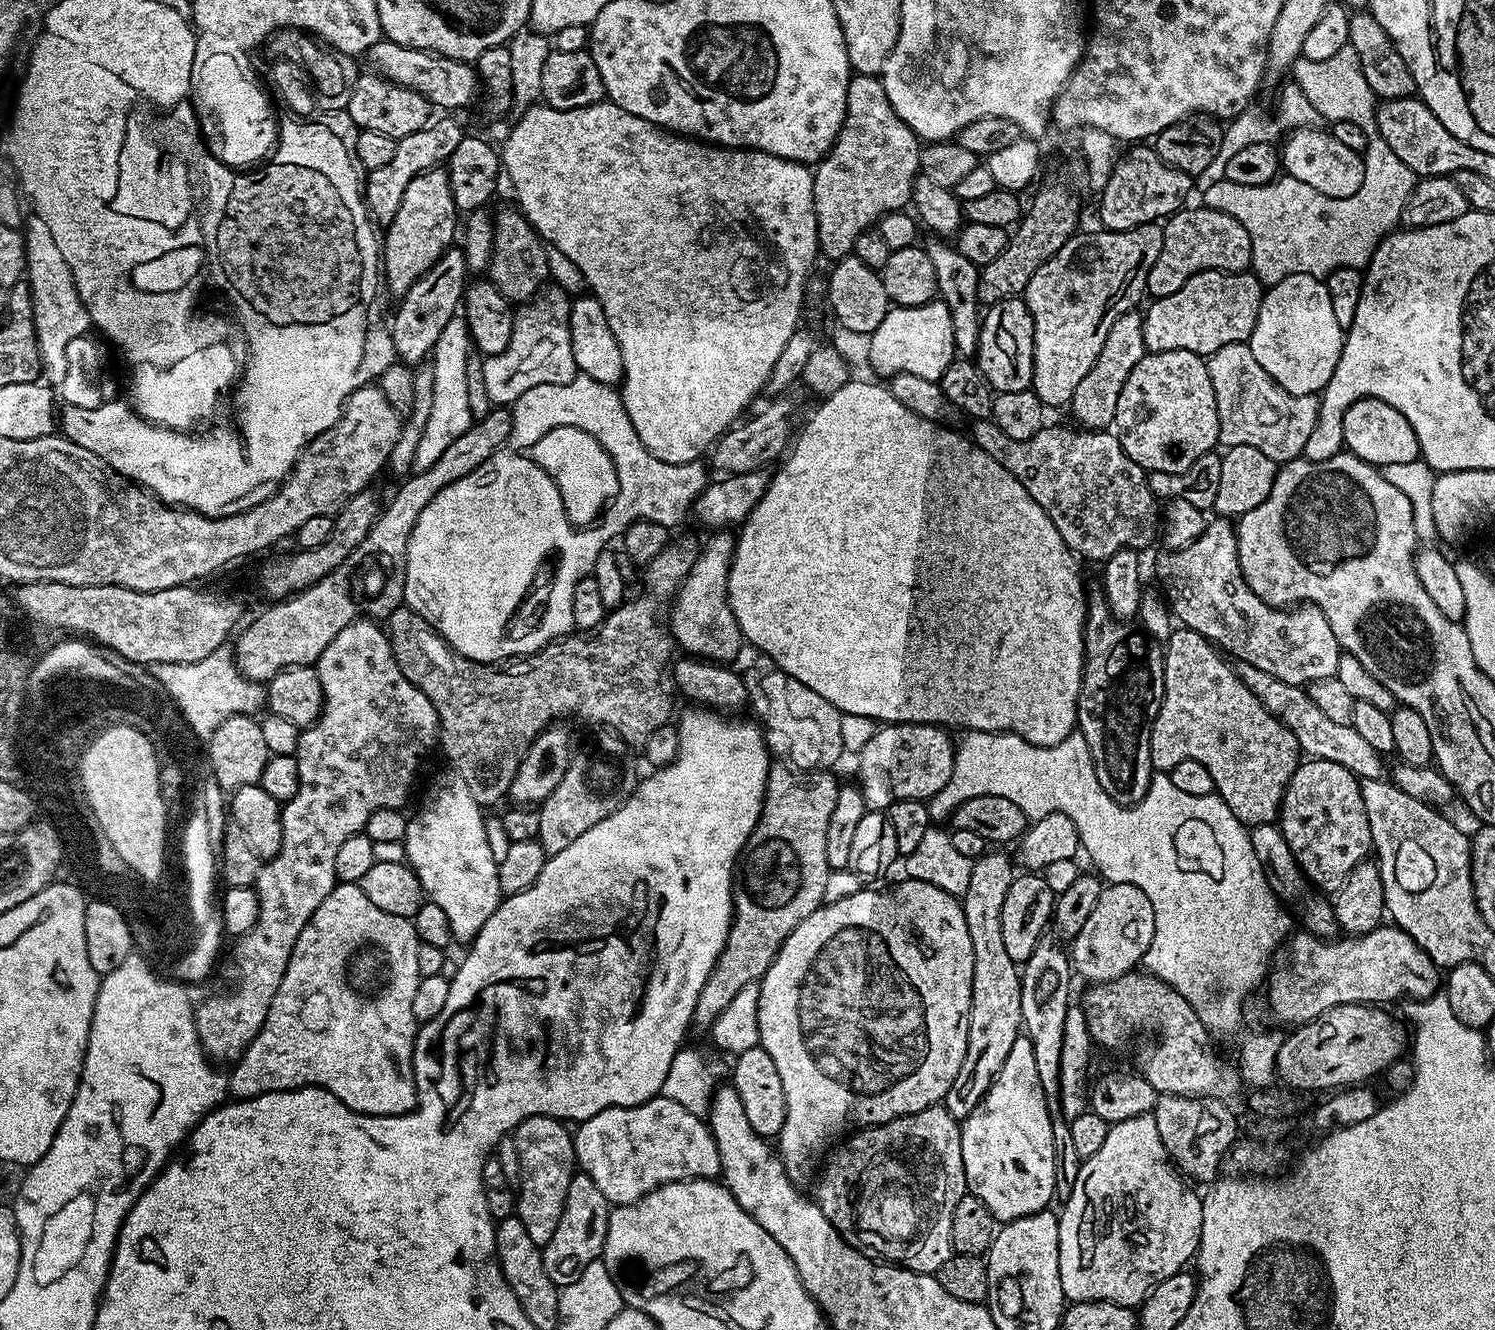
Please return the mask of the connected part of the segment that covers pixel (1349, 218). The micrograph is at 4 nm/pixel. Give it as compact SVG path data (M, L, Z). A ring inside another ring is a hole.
M1379 134L1373 135L1369 139L1368 146L1364 149L1362 155L1364 157L1364 177L1362 178L1362 186L1353 196L1329 200L1327 196L1318 194L1318 190L1314 190L1313 188L1305 188L1303 186L1291 186L1292 188L1287 188L1286 185L1280 183L1277 183L1275 186L1265 186L1262 188L1243 188L1242 186L1238 186L1238 182L1230 182L1224 179L1220 182L1214 182L1214 186L1203 189L1202 195L1204 195L1204 200L1202 200L1202 204L1206 208L1222 210L1222 214L1230 214L1230 218L1238 218L1238 222L1242 222L1242 227L1246 230L1246 234L1250 234L1250 254L1252 255L1250 271L1265 286L1282 282L1282 278L1286 278L1290 274L1310 274L1311 276L1324 278L1335 268L1358 268L1364 270L1367 269L1368 264L1372 261L1372 255L1374 254L1374 250L1380 245L1380 241L1400 224L1400 215L1406 206L1408 195L1412 193L1412 188L1416 185L1418 177L1415 172L1410 170L1410 166L1406 166L1406 162L1402 162L1402 158L1398 158L1398 154L1394 154L1394 150L1390 150L1390 146L1386 146L1386 142Z

